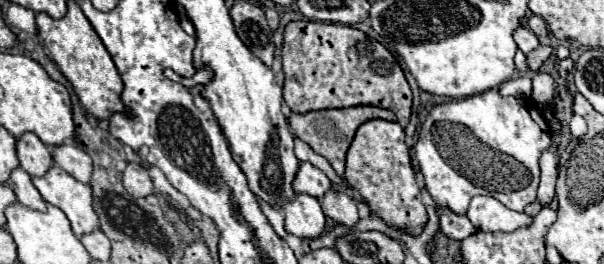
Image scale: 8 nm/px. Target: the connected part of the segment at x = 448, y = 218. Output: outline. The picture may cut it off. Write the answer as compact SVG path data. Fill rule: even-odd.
M438 206L438 214L440 214L440 230L450 238L450 240L464 240L468 238L472 232L476 232L476 228L472 228L470 220L464 214L454 214L448 208Z

